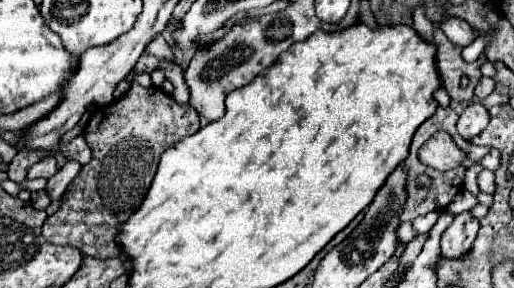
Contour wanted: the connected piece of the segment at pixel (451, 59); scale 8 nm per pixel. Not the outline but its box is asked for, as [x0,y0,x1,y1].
[433,28,485,100]

